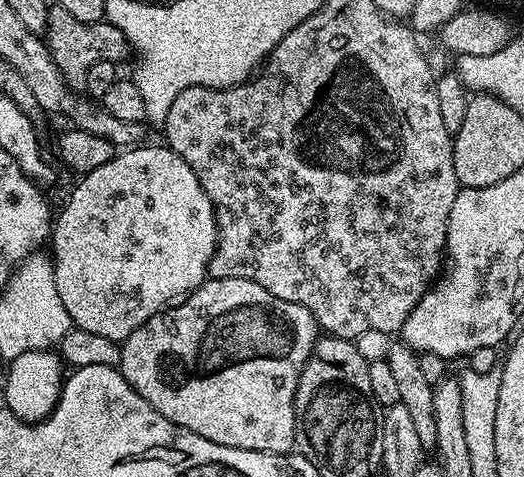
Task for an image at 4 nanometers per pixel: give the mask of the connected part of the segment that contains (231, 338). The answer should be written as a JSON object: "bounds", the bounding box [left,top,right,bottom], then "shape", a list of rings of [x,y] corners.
{"bounds":[117,278,321,454],"shape":[[[221,278],[220,280],[206,279],[203,285],[196,288],[190,296],[166,310],[153,314],[149,322],[137,326],[133,334],[129,334],[121,341],[123,348],[119,352],[117,367],[119,373],[161,414],[161,418],[169,418],[177,426],[189,430],[193,434],[201,434],[209,442],[217,442],[217,446],[229,446],[241,450],[253,450],[254,452],[277,452],[287,454],[295,448],[295,391],[297,382],[303,373],[303,367],[311,359],[315,350],[315,342],[321,335],[319,323],[305,310],[305,306],[297,306],[297,302],[285,302],[285,298],[277,298],[265,290],[265,286],[257,286],[257,282],[249,282],[245,278]]]}

